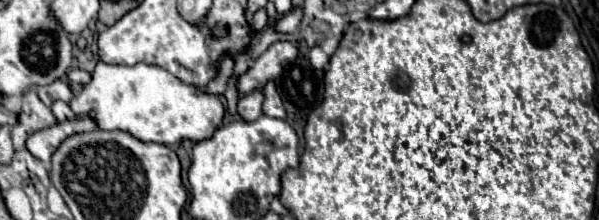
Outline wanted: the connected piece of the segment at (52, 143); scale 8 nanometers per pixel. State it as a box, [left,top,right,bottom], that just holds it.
[25,118,95,162]

